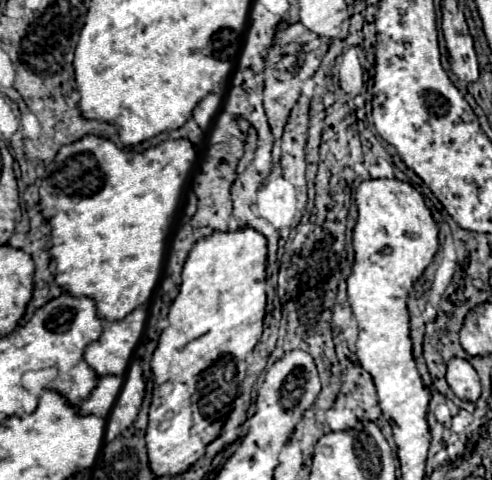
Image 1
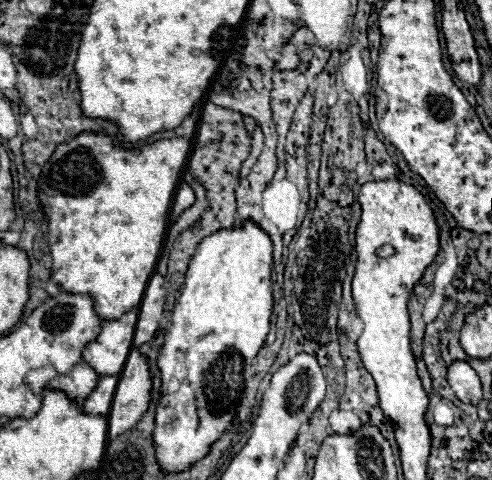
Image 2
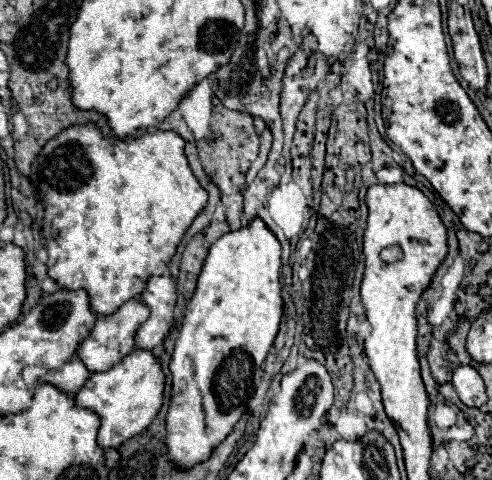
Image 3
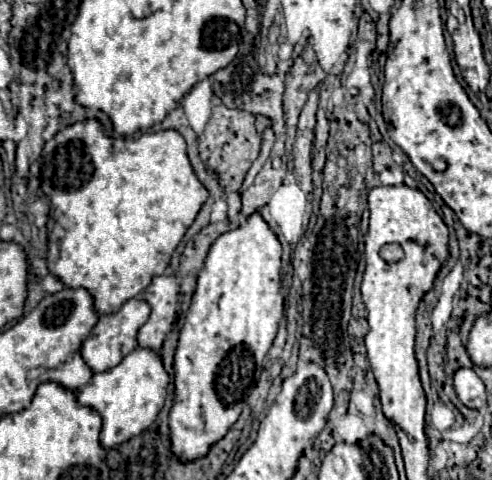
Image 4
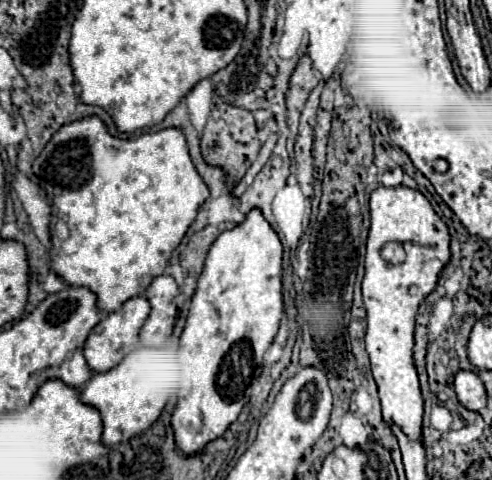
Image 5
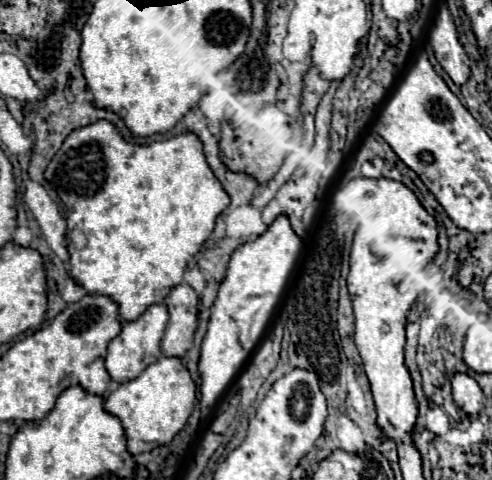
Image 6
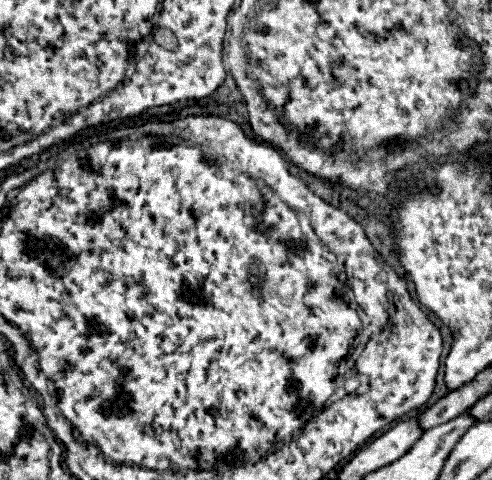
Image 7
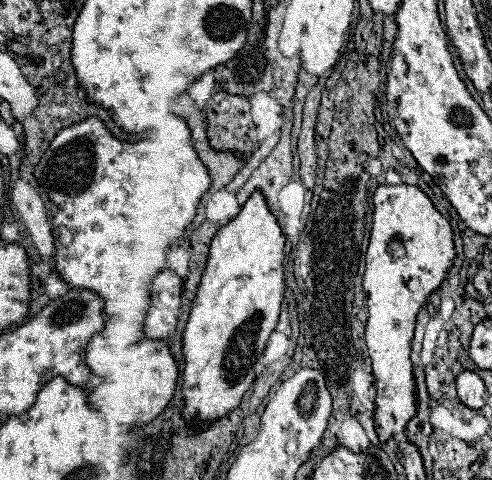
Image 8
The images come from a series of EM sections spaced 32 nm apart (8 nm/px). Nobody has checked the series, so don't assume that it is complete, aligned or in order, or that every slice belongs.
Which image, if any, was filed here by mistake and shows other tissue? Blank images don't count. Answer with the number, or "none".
7

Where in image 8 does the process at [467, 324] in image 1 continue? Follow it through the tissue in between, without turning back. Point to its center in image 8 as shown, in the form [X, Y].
[491, 346]

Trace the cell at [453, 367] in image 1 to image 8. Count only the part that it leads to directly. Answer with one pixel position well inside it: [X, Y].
[472, 393]

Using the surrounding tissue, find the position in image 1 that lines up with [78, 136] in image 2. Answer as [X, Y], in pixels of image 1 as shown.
[81, 136]

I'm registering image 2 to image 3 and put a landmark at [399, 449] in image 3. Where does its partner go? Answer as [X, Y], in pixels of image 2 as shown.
[395, 447]

